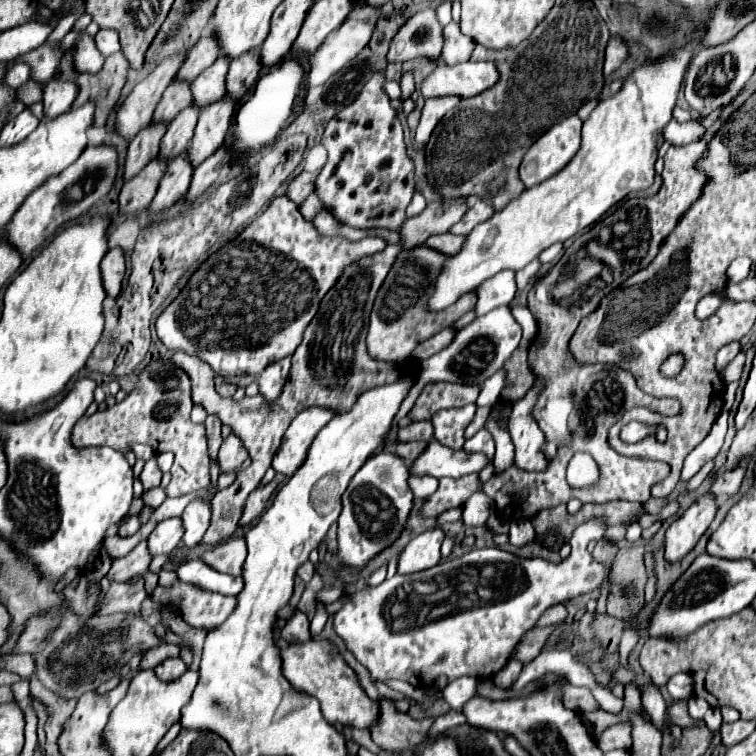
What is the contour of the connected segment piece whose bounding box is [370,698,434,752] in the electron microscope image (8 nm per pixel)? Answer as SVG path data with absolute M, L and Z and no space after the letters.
M378 698L378 702L382 704L382 720L378 720L380 724L374 728L370 728L372 740L384 748L384 750L416 750L422 740L426 738L428 728L432 726L434 718L422 718L422 720L414 720L404 712L398 712L394 702L388 698Z

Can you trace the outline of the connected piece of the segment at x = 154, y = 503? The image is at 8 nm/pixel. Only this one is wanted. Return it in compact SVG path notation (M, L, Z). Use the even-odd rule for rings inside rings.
M158 486L158 488L152 488L152 490L148 490L148 492L144 492L144 496L142 496L142 500L144 500L144 504L148 504L156 510L160 504L166 500L167 496L165 491Z

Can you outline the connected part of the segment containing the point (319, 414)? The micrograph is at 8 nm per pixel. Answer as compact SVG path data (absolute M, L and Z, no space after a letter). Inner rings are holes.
M308 406L304 408L286 430L278 452L274 454L272 468L278 474L292 476L306 460L306 452L314 440L314 436L336 416L334 410L322 406Z

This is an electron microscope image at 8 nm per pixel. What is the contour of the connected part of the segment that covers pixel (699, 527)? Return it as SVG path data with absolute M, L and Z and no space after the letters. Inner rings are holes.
M704 494L692 502L692 506L676 518L666 530L666 560L682 560L702 538L716 516L718 504L714 494Z

